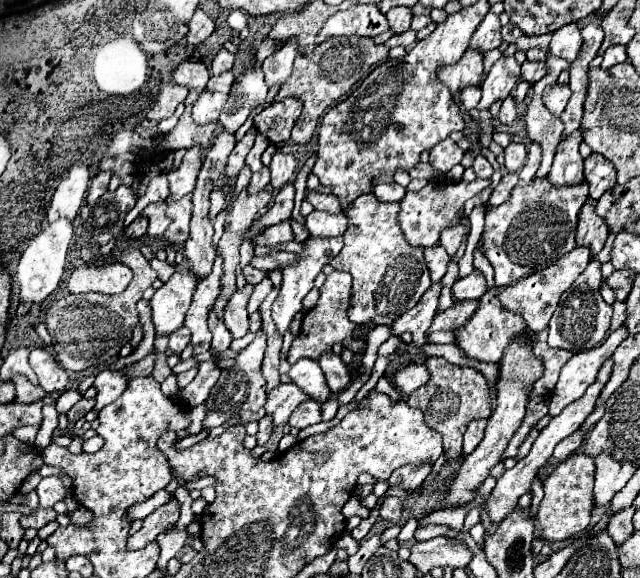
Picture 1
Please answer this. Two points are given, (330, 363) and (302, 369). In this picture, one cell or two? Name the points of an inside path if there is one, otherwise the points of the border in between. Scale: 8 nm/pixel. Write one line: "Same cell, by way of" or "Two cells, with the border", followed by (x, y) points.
Two cells, with the border (318, 361), (319, 366), (323, 371), (323, 376), (327, 381), (328, 387), (331, 389), (331, 392), (333, 394)

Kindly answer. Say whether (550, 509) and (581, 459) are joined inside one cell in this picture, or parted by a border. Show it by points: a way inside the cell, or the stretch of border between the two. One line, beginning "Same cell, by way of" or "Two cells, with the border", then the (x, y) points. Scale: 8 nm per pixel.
Same cell, by way of (558, 478)

